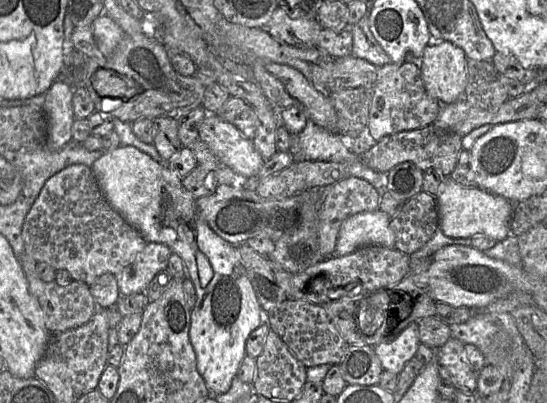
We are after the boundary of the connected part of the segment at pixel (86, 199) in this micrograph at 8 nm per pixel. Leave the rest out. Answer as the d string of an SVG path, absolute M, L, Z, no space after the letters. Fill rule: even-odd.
M84 164L70 165L46 181L25 218L22 237L25 253L38 263L48 263L56 270L65 269L73 280L85 282L87 285L91 285L104 273L116 275L122 271L135 260L147 243L140 232L110 206L93 171Z

